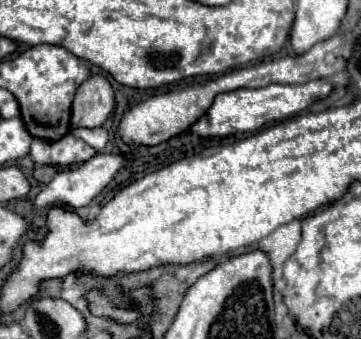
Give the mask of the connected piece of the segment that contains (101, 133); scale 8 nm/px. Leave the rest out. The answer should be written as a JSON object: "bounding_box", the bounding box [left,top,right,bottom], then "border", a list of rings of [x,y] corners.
{"bounding_box":[71,127,109,151],"border":[[[97,127],[97,129],[71,129],[71,133],[81,137],[85,143],[89,143],[97,151],[103,151],[103,147],[109,141],[109,133],[103,127]]]}

